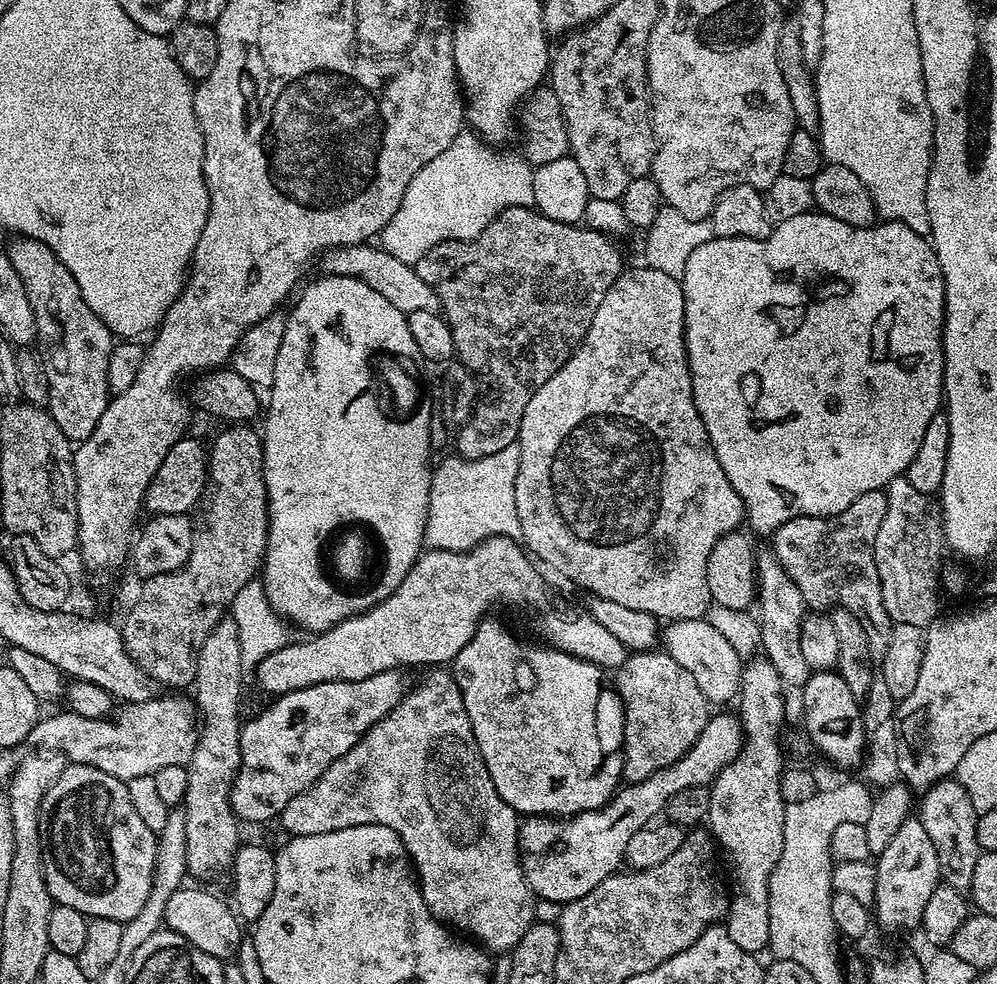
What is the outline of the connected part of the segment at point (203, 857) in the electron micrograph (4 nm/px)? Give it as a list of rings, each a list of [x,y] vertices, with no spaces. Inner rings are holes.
[[[225,618],[210,630],[206,642],[198,650],[198,670],[194,681],[194,706],[198,711],[198,737],[194,754],[186,766],[186,798],[182,811],[186,818],[187,875],[193,881],[212,880],[229,871],[241,843],[241,821],[230,806],[230,790],[240,769],[240,691],[246,669],[242,662],[242,646],[238,642],[238,626]]]

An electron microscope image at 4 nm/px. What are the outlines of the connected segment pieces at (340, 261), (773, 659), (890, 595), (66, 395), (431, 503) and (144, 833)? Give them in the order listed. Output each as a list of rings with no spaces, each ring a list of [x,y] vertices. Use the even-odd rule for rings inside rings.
[[[365,242],[328,249],[322,256],[323,271],[329,276],[353,276],[366,282],[366,286],[378,290],[378,294],[382,294],[382,298],[386,298],[390,306],[398,306],[398,310],[405,314],[414,310],[440,312],[440,299],[436,297],[434,290],[430,290],[430,286],[426,286],[426,282],[422,282],[422,278],[418,278],[413,265],[398,262],[398,258],[394,258],[394,254],[390,254],[383,246],[371,248],[372,246]]]
[[[771,550],[757,551],[756,553],[756,575],[758,577],[758,619],[760,621],[760,648],[763,655],[778,670],[778,674],[784,679],[789,689],[803,689],[804,683],[808,681],[810,669],[806,657],[802,655],[802,622],[806,615],[806,605],[802,590],[794,586],[790,574],[778,562],[776,553]]]
[[[907,475],[895,476],[886,489],[886,518],[882,518],[882,526],[878,526],[878,538],[874,538],[874,562],[878,566],[878,578],[882,586],[882,602],[886,606],[886,614],[890,614],[893,624],[905,624],[906,626],[918,626],[926,629],[932,624],[938,616],[941,615],[940,596],[942,597],[942,563],[940,564],[940,555],[946,552],[944,542],[944,526],[942,523],[942,513],[938,507],[937,501],[933,497],[922,494],[922,490],[916,490],[910,486]]]
[[[16,238],[12,245],[7,246],[6,253],[14,270],[21,276],[34,310],[39,343],[44,343],[44,369],[50,378],[46,410],[69,442],[90,438],[94,426],[98,426],[98,418],[102,418],[108,409],[110,393],[106,372],[110,370],[113,334],[106,322],[86,306],[86,298],[82,298],[74,274],[62,266],[58,254],[54,254],[50,246],[37,240]]]
[[[519,443],[498,450],[486,458],[466,460],[452,454],[449,460],[435,465],[428,499],[428,521],[424,527],[424,542],[429,549],[469,552],[475,544],[491,536],[508,536],[520,540],[518,506],[514,506],[514,482],[518,478]]]
[[[69,763],[62,770],[62,774],[58,774],[54,786],[50,786],[50,790],[46,790],[46,798],[42,798],[40,803],[40,840],[44,843],[44,881],[46,882],[46,890],[50,890],[55,903],[62,906],[71,906],[72,909],[78,910],[82,915],[89,918],[97,920],[110,918],[114,922],[123,925],[127,924],[129,920],[133,920],[142,910],[142,906],[146,906],[152,889],[152,876],[156,873],[158,836],[157,833],[150,830],[150,826],[146,826],[146,822],[142,822],[140,815],[134,811],[134,805],[130,803],[128,785],[125,781],[114,778],[94,766]]]

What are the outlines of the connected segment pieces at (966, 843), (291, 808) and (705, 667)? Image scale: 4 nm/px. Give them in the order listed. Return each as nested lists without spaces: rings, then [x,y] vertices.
[[[955,778],[930,785],[918,800],[918,819],[934,844],[943,883],[962,893],[968,892],[970,878],[974,878],[974,862],[978,862],[981,853],[976,829],[977,815],[970,794]]]
[[[440,666],[425,672],[428,673],[425,674],[424,681],[413,692],[412,689],[405,691],[402,702],[398,702],[398,706],[394,706],[394,710],[390,710],[388,716],[382,717],[349,752],[342,754],[342,758],[335,760],[326,770],[326,774],[322,774],[322,778],[318,778],[318,782],[313,788],[306,790],[298,798],[290,798],[288,805],[280,811],[278,824],[288,831],[289,837],[326,834],[330,830],[346,830],[346,826],[366,826],[367,824],[377,824],[394,830],[400,835],[404,849],[408,852],[408,858],[418,877],[420,893],[430,914],[445,926],[451,926],[453,929],[461,928],[462,931],[469,932],[473,936],[469,937],[483,945],[489,953],[504,952],[504,954],[508,954],[518,946],[522,934],[526,934],[526,930],[537,919],[536,904],[538,905],[538,900],[531,886],[526,882],[524,871],[520,865],[518,814],[505,802],[502,794],[498,794],[498,790],[494,790],[490,770],[486,770],[486,762],[482,762],[482,754],[478,750],[478,742],[474,738],[474,730],[470,726],[470,714],[466,714],[466,702],[462,702],[462,694],[456,685],[456,677],[452,675],[451,671]]]
[[[708,619],[671,621],[663,629],[662,648],[670,658],[674,658],[674,662],[678,662],[678,666],[682,666],[682,670],[694,674],[694,682],[698,682],[698,690],[702,690],[709,705],[728,706],[731,700],[733,703],[739,697],[742,658],[734,646],[730,646],[730,642],[710,626]]]

